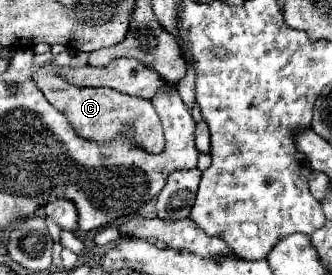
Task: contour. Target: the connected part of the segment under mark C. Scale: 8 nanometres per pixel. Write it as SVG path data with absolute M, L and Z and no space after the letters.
M38 70L36 74L32 74L32 80L44 92L48 102L56 110L66 114L76 134L82 134L86 140L96 142L96 144L108 144L126 132L130 134L136 146L140 146L142 150L150 154L160 154L164 150L162 124L150 100L128 96L128 94L118 94L116 90L110 90L110 88L78 88L46 70Z

